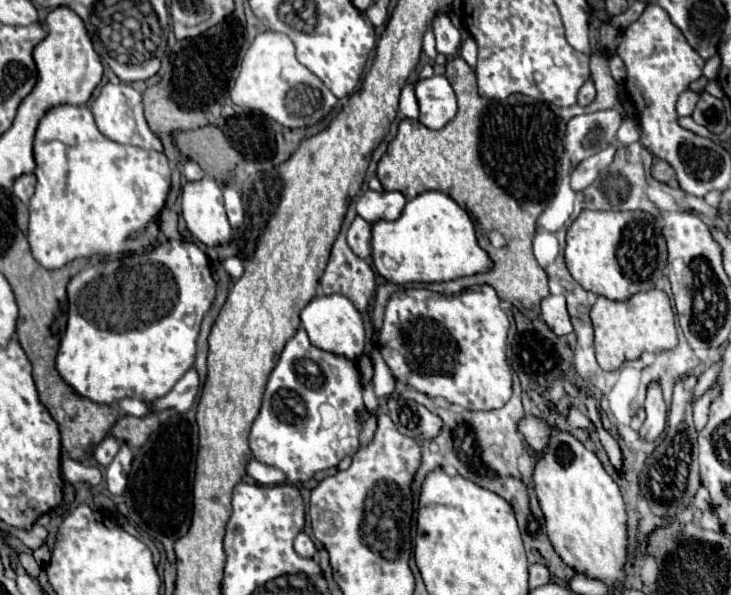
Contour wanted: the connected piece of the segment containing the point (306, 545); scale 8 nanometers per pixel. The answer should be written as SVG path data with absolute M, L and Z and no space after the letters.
M300 533L300 535L296 537L296 541L294 541L294 551L296 551L298 555L302 555L304 559L312 559L314 553L316 553L316 547L314 547L312 539L310 539L306 533Z

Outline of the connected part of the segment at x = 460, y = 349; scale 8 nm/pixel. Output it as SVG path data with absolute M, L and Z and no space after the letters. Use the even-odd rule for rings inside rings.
M476 285L458 295L442 295L428 289L402 289L392 293L384 311L384 325L378 331L378 349L392 375L428 397L444 397L450 403L472 411L502 407L512 395L512 377L506 363L508 317L500 309L500 297L490 285Z

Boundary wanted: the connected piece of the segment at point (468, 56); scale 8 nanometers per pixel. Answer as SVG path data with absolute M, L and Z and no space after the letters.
M468 37L462 47L460 47L460 57L470 65L474 67L476 65L476 41L472 37Z

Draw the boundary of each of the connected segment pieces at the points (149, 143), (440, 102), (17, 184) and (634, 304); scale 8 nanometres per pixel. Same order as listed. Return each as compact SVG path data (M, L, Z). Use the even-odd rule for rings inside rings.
M106 83L100 91L100 95L94 99L92 103L92 115L96 119L96 125L100 129L100 133L104 137L108 137L110 141L116 143L124 143L124 145L134 145L134 147L142 147L142 149L154 149L154 151L164 151L162 141L158 139L158 135L154 135L154 131L150 131L146 119L144 119L144 111L142 111L142 95L132 89L126 83Z
M432 75L428 79L418 79L414 83L414 93L416 93L419 105L419 117L415 120L422 121L428 129L442 129L456 115L456 95L444 75Z
M32 173L20 175L14 181L14 195L18 195L18 199L22 199L22 203L28 203L34 193L34 185L36 185L36 177Z
M658 289L636 293L624 303L598 297L590 311L590 319L594 325L596 361L604 371L616 371L624 361L636 361L640 359L642 353L658 353L674 349L678 343L674 313L668 295Z

